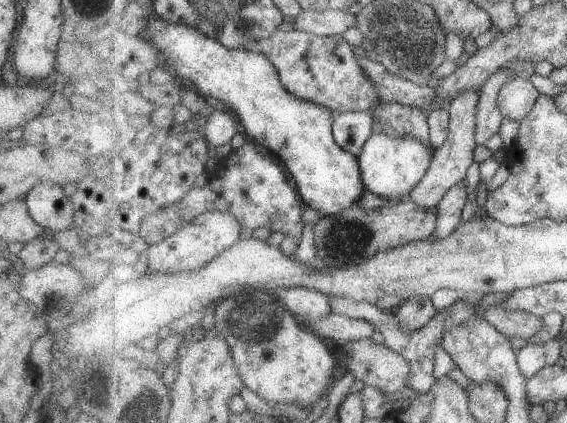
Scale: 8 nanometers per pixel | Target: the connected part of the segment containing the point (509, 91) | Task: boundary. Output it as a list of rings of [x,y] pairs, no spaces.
[[[515,78],[506,82],[498,96],[498,110],[507,120],[521,122],[536,105],[538,88],[530,80]]]

